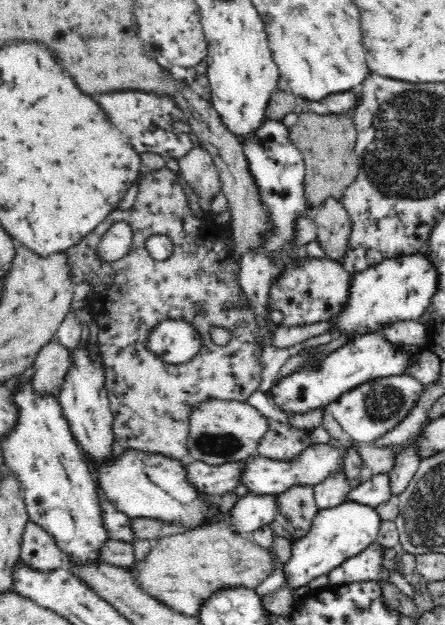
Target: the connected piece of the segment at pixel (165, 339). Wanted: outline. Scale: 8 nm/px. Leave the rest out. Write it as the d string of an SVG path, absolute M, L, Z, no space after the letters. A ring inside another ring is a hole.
M184 319L160 320L146 338L146 348L164 363L191 361L202 348L202 339Z

